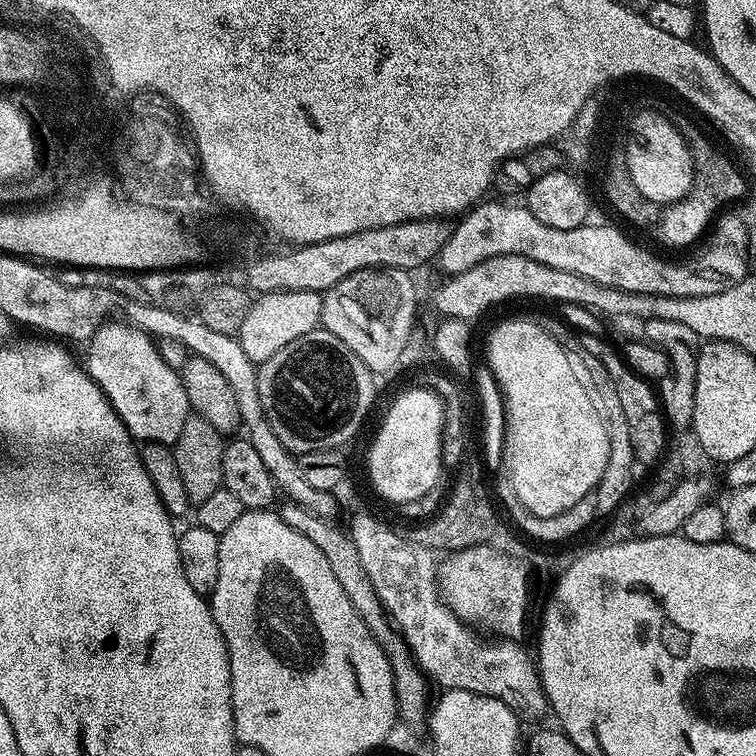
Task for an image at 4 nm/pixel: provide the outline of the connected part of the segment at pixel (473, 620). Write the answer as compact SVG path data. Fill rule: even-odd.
M496 546L453 551L447 558L449 560L445 564L443 561L438 568L438 587L450 611L469 626L485 628L480 630L493 637L523 641L524 631L528 628L529 565L511 560Z

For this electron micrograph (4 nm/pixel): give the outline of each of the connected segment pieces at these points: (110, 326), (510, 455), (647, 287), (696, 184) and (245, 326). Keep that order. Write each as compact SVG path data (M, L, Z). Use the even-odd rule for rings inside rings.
M109 322L87 341L86 348L88 375L104 391L133 440L175 445L178 434L182 434L182 426L186 426L190 409L183 375L162 362L157 341L131 324Z
M504 320L488 336L486 364L492 369L492 374L503 396L507 425L504 429L502 468L503 471L508 471L506 480L507 483L511 484L518 502L522 502L522 506L526 506L526 510L530 510L530 514L538 514L538 518L554 518L554 514L562 514L566 510L570 510L570 506L574 506L574 502L579 502L581 498L593 495L596 491L596 484L602 478L602 470L606 470L606 458L610 458L610 442L606 438L606 426L600 416L599 408L596 407L593 393L586 387L573 357L564 351L561 344L554 342L554 338L550 338L550 334L545 330L543 323L537 322L535 324L532 320Z
M492 200L489 204L485 202L477 203L475 206L468 209L459 217L460 225L453 227L446 238L445 245L442 246L439 255L438 263L444 274L448 276L457 276L466 270L470 270L470 266L478 266L478 262L486 262L486 258L494 258L495 256L525 256L534 262L540 262L542 266L552 266L554 270L566 270L569 274L578 274L582 278L590 278L590 282L598 282L607 288L617 288L634 294L656 294L658 296L677 296L678 298L698 298L699 296L709 296L710 294L718 294L720 292L720 284L736 284L739 280L744 279L740 274L740 260L736 260L736 256L732 256L732 252L716 252L716 256L708 256L708 260L704 260L704 264L700 264L700 268L704 268L704 272L700 272L700 276L684 276L684 263L674 262L671 264L668 260L663 260L660 256L655 256L652 252L647 252L644 248L639 248L632 240L627 240L622 233L616 228L611 228L608 224L592 224L593 222L585 222L580 227L574 230L554 230L554 226L546 226L546 222L538 222L538 218L534 218L534 214L523 203L520 204L499 204L498 201ZM712 268L716 268L716 272L724 272L724 276L712 276Z
M685 127L683 134L688 149L692 151L692 188L683 198L661 211L660 223L655 225L654 232L660 235L661 242L668 248L691 249L700 240L699 236L713 227L717 217L728 208L727 204L745 199L746 181L743 174L698 129Z
M294 290L263 293L253 303L250 314L246 316L246 322L242 324L242 330L238 334L242 350L246 350L246 358L253 360L257 366L264 364L271 356L278 354L282 346L290 346L294 338L302 338L302 334L310 334L321 327L320 311L323 305L324 301L319 292Z

